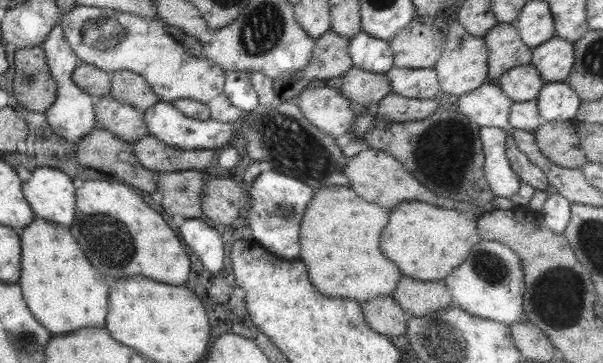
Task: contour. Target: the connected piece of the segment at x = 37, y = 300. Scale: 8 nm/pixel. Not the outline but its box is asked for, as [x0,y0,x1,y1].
[17,217,107,334]

